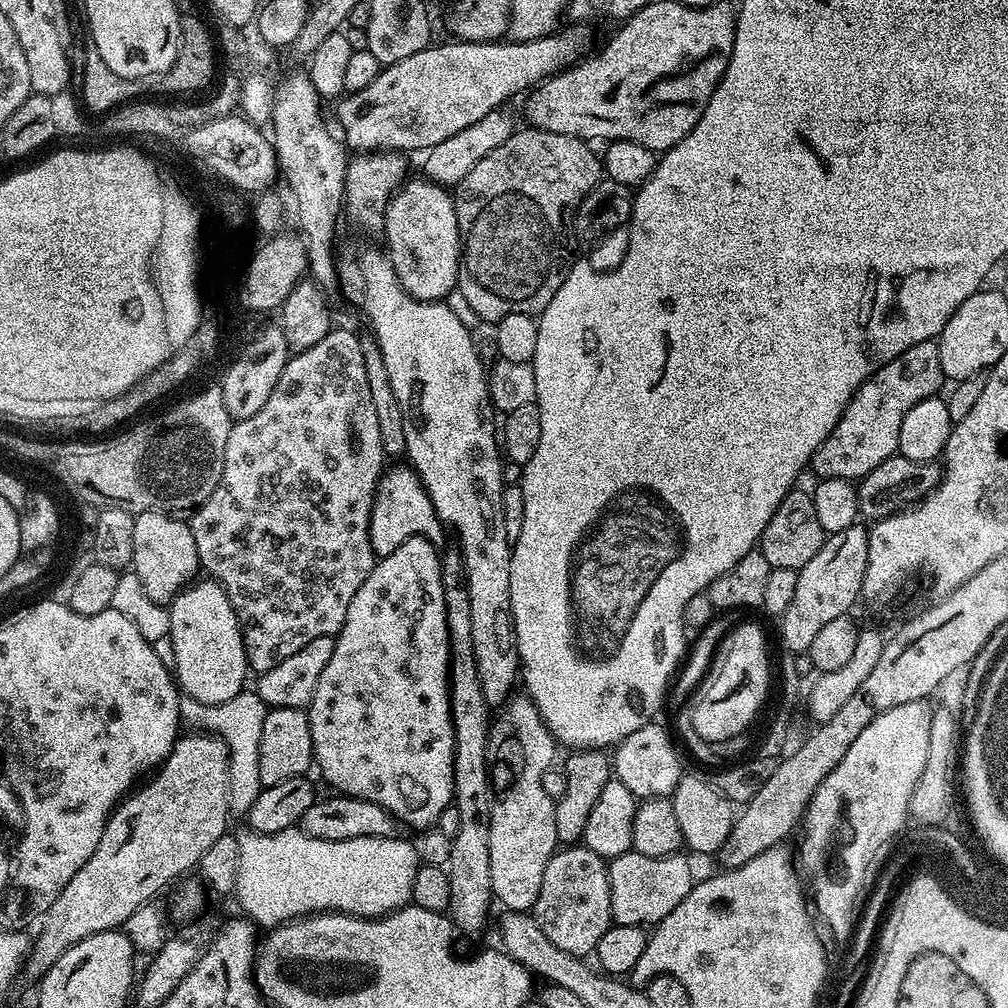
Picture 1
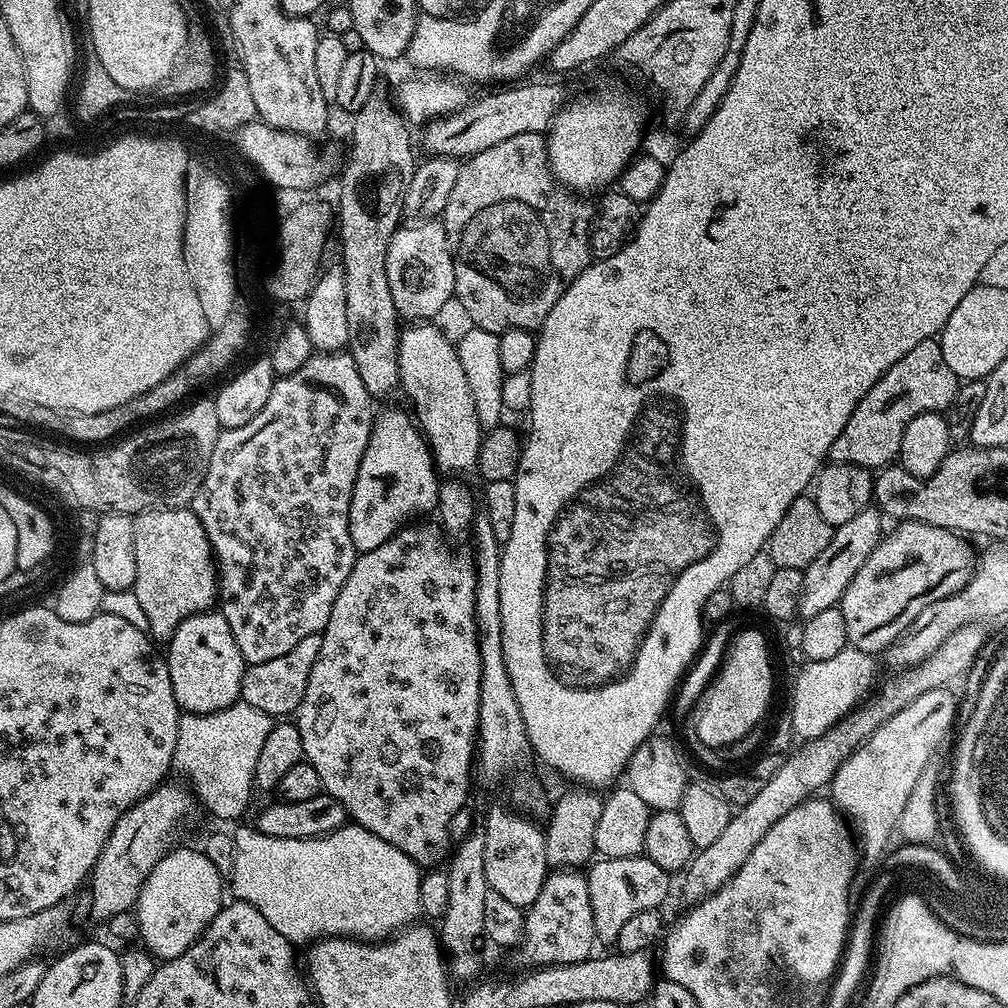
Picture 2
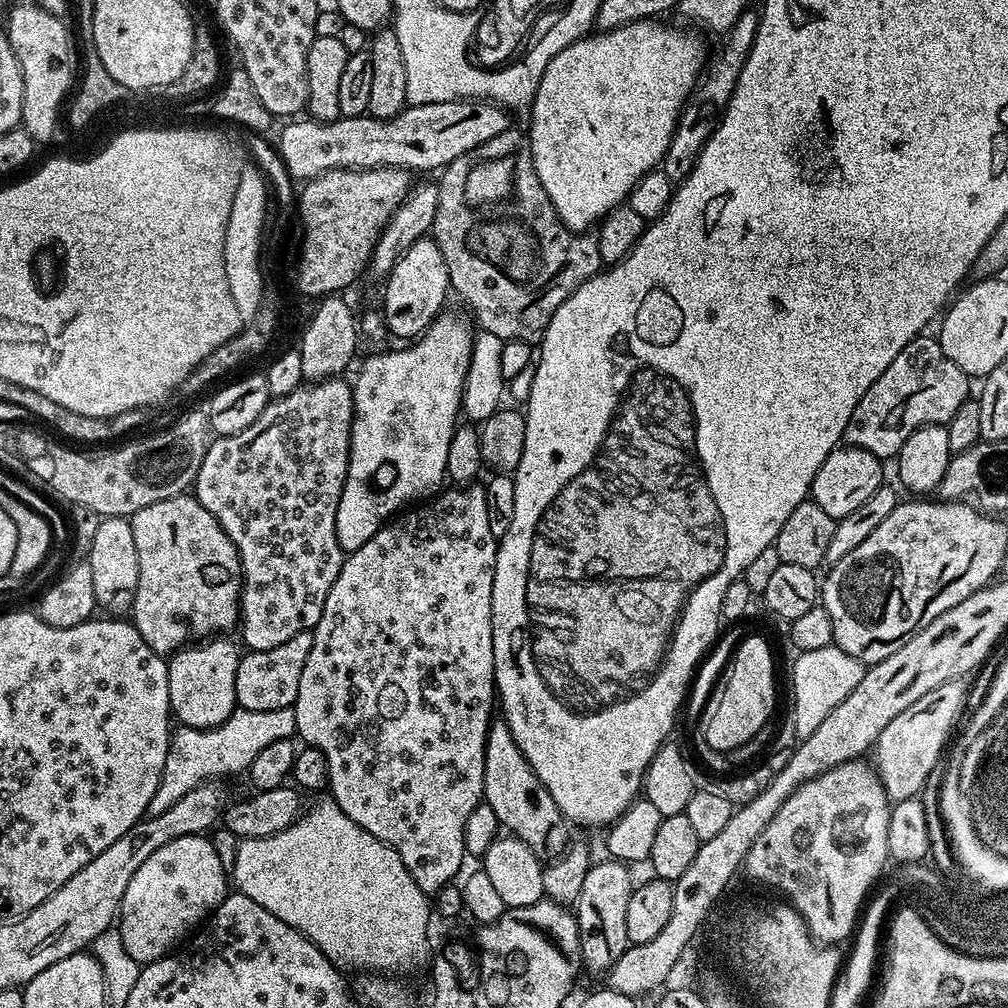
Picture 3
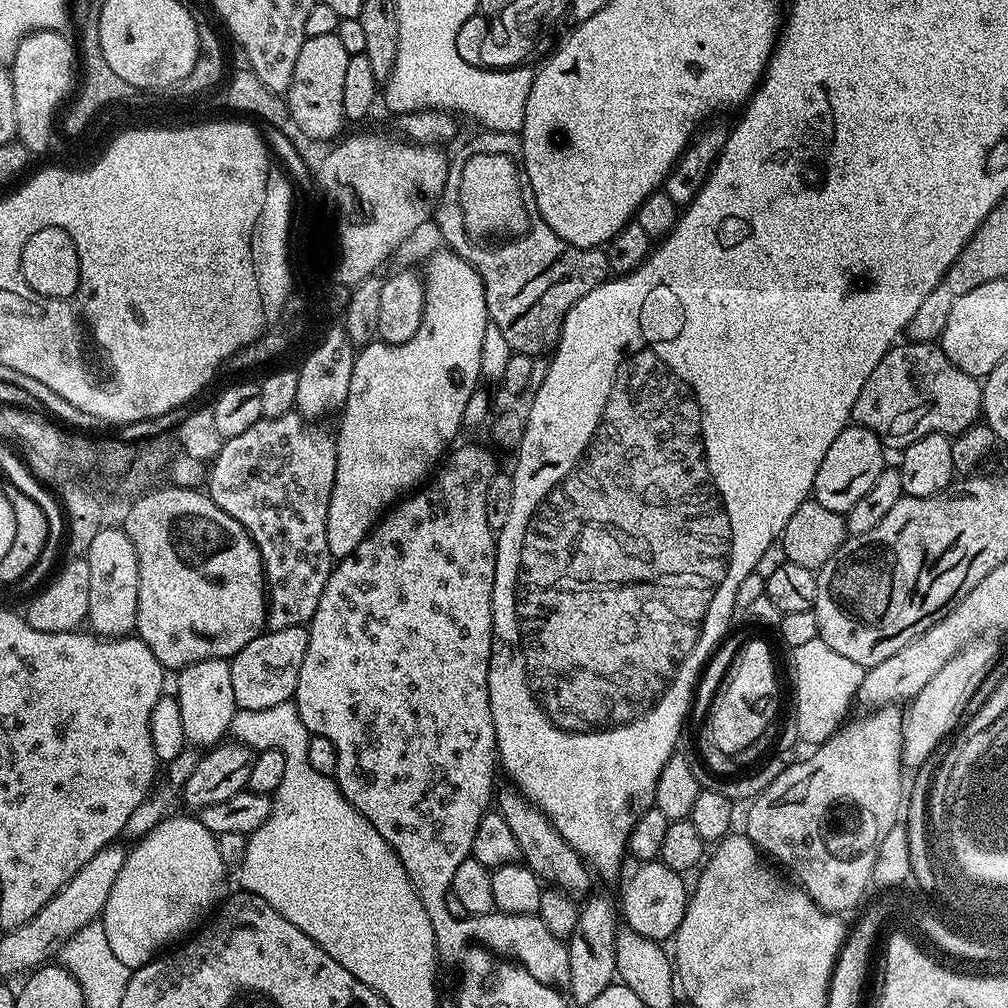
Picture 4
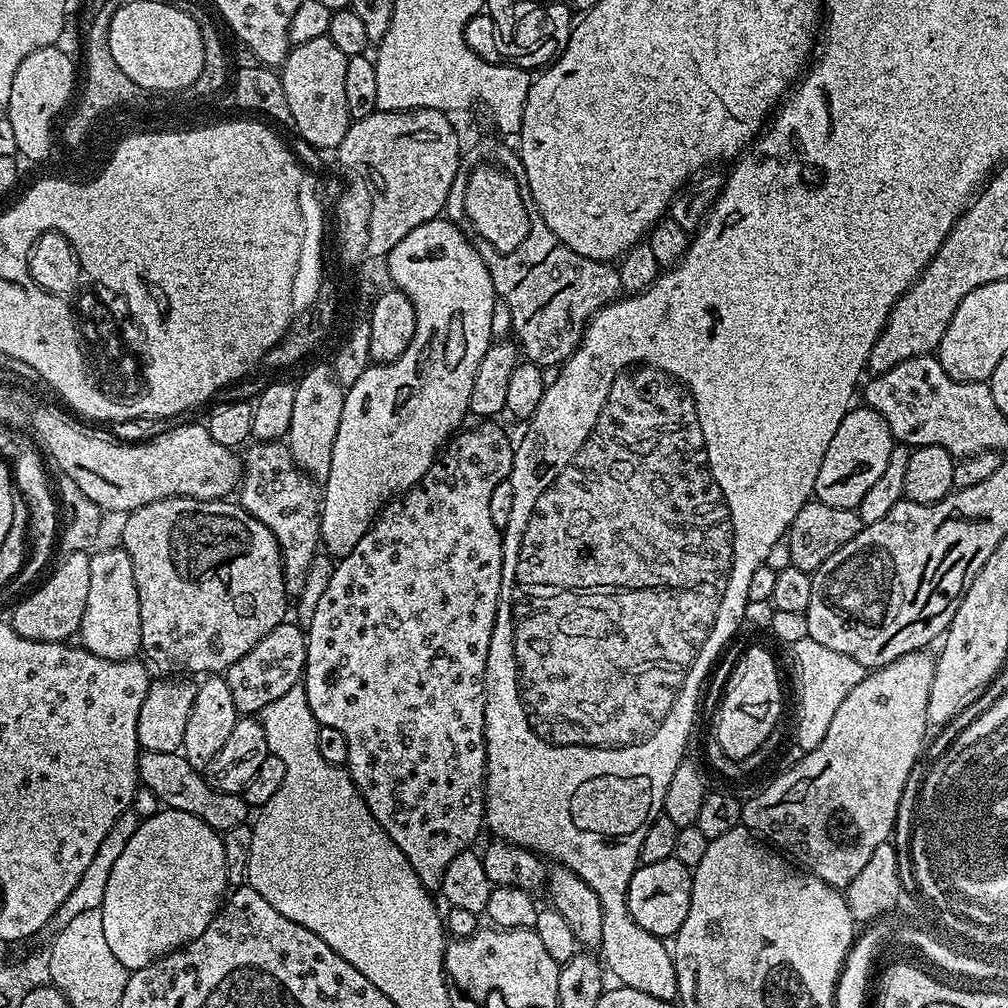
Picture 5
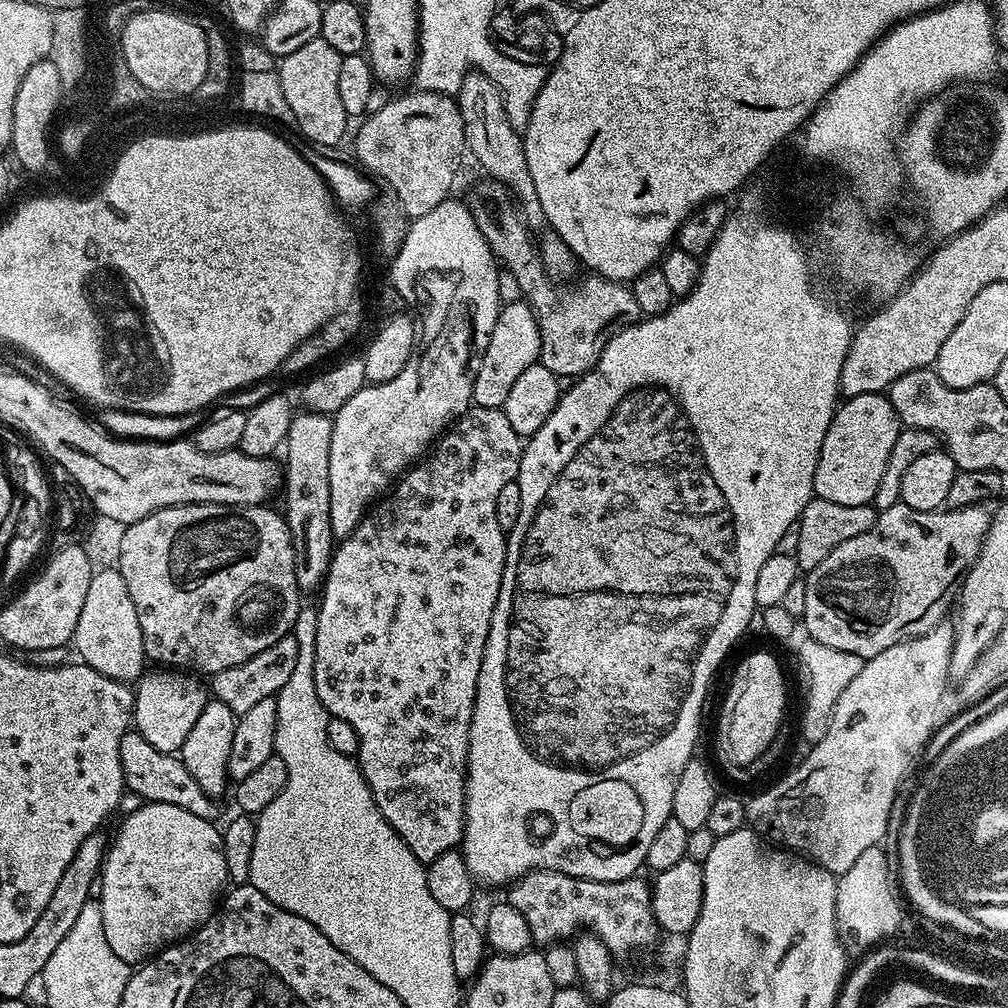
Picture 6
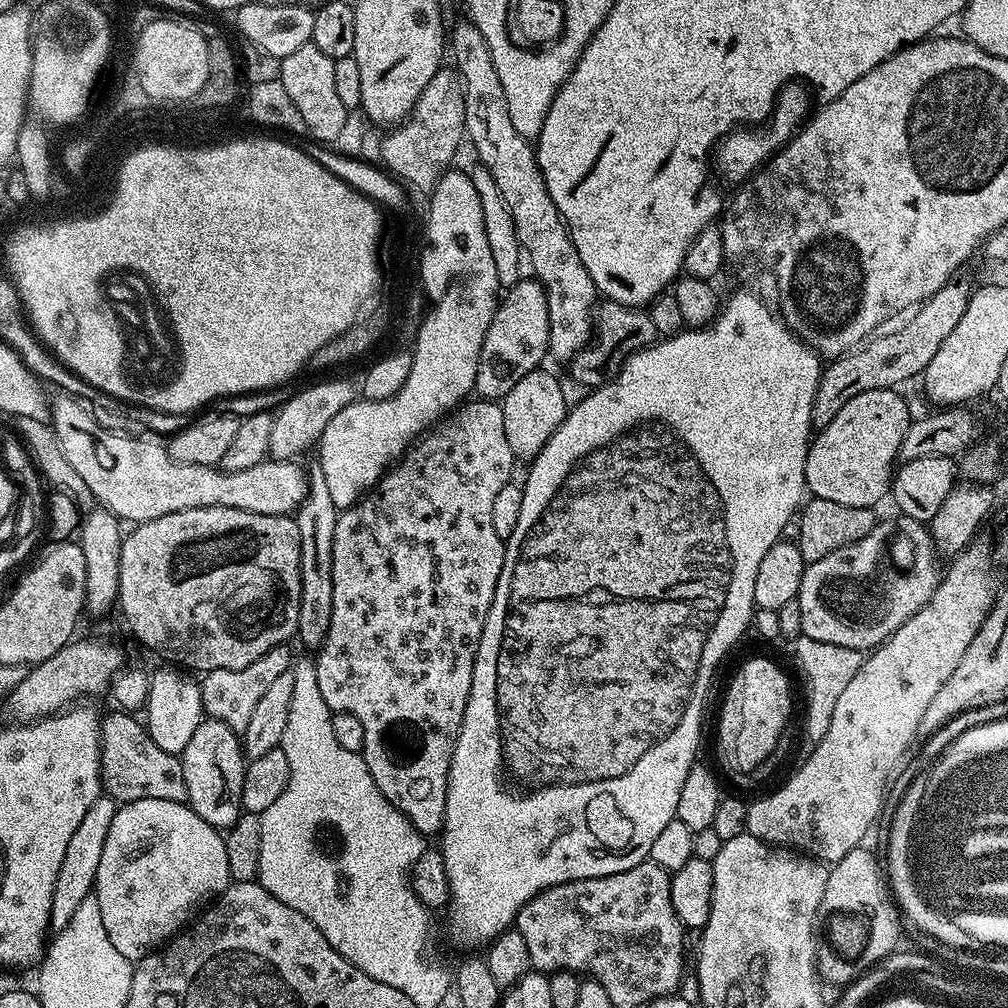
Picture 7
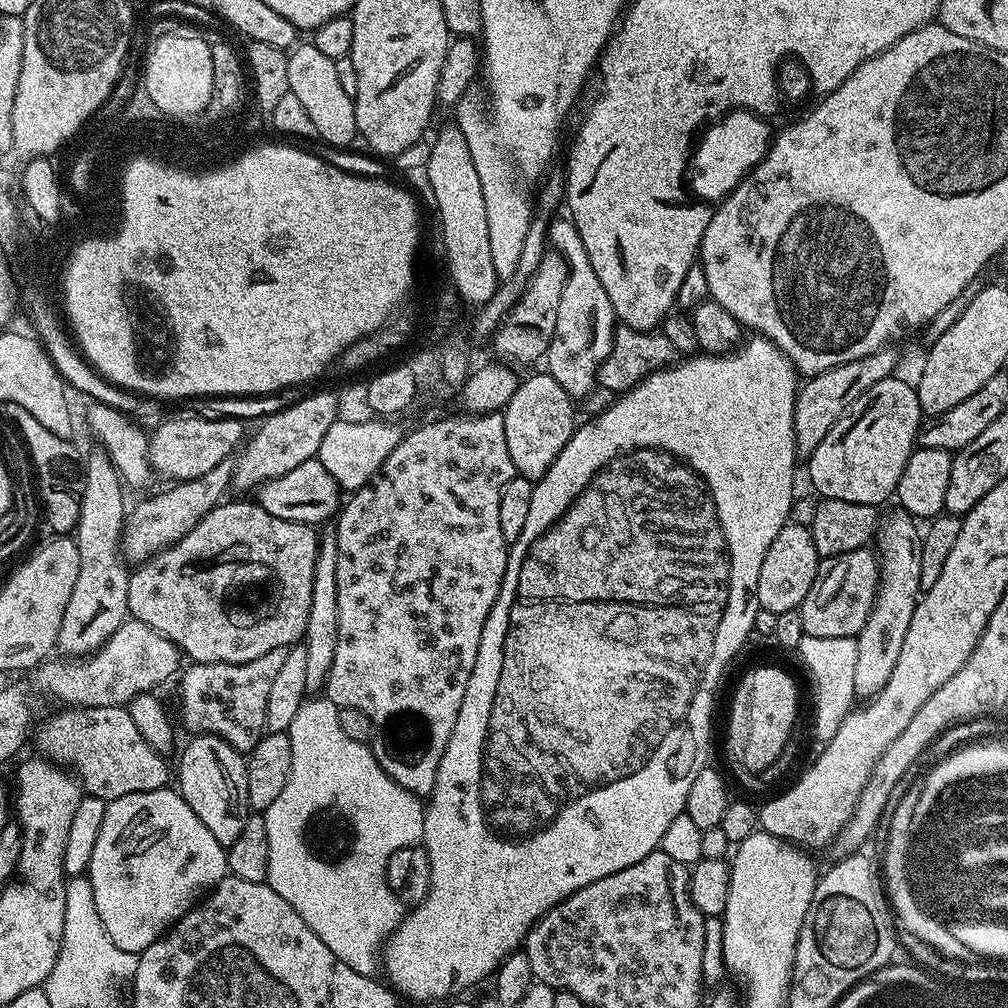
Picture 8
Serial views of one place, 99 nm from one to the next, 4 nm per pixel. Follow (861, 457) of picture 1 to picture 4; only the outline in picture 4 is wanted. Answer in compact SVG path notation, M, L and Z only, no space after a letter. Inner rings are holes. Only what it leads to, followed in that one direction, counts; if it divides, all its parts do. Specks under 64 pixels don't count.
M900 342L885 354L878 370L866 378L858 402L854 402L851 423L861 428L868 428L876 435L885 449L902 450L918 438L931 432L941 432L943 436L956 436L981 419L984 406L984 390L977 377L966 374L946 358L936 342Z

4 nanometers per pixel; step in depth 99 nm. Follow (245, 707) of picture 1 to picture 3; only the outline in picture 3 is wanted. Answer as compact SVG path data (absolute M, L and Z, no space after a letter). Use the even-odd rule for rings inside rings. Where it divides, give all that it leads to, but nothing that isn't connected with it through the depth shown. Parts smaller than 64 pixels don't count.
M237 707L217 728L177 727L171 733L170 747L166 754L166 766L162 766L162 778L154 798L150 798L148 816L166 814L182 794L190 794L194 786L205 783L209 778L224 778L231 772L247 773L248 767L270 742L292 740L296 736L295 707L282 710L246 710Z

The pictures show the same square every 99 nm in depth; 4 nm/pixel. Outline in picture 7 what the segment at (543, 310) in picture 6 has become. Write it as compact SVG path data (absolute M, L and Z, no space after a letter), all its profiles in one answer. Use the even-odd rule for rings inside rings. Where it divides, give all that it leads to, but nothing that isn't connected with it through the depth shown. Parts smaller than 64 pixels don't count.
M601 299L599 301L598 307L594 312L594 324L598 329L598 334L593 335L588 345L570 361L573 378L576 379L578 383L585 384L585 389L588 390L600 387L601 384L605 383L605 381L620 371L621 365L624 364L629 356L632 356L635 352L640 352L644 348L650 347L652 344L655 344L658 339L658 333L654 330L654 322L650 322L647 311L639 308L627 308L613 300Z

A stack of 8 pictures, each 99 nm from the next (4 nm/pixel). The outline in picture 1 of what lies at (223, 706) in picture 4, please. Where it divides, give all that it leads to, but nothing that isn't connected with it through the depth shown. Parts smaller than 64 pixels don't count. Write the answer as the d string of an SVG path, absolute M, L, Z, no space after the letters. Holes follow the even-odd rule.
M211 578L197 579L172 599L167 612L168 636L172 639L170 664L174 669L174 679L179 691L184 696L194 698L203 704L230 702L234 694L245 691L244 679L250 676L250 669L244 649L240 619L234 614L234 606L230 606L230 598L224 592L222 585Z

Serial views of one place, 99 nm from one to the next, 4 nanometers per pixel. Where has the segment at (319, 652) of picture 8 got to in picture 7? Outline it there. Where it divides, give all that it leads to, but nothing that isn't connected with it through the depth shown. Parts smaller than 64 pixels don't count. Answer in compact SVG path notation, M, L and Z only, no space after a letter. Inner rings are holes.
M319 466L313 467L308 472L308 493L306 498L301 502L299 508L294 513L294 519L298 526L298 536L300 538L300 601L298 602L298 626L296 627L296 636L306 647L312 648L308 650L319 650L324 645L326 634L330 630L330 614L334 610L334 526L336 525L336 517L338 509L334 506L334 498L330 498L330 489L326 487L326 478L322 478L322 470Z

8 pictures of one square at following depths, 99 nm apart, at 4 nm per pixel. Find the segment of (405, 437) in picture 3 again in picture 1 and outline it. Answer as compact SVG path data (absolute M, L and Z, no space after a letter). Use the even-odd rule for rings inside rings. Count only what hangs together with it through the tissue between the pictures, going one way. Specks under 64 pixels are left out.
M389 467L376 483L376 497L370 510L370 546L377 558L386 554L394 554L402 542L411 536L425 536L433 544L440 546L445 543L445 525L441 524L436 516L434 506L428 497L428 491L420 481L419 476L411 467Z

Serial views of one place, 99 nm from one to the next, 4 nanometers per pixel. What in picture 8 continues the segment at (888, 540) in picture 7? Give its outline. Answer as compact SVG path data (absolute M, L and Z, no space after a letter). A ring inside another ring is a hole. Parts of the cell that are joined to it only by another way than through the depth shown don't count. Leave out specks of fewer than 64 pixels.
M871 547L821 559L814 582L798 609L804 635L842 639L856 636L866 626L880 585L880 561Z

